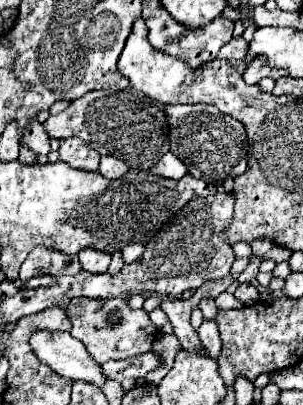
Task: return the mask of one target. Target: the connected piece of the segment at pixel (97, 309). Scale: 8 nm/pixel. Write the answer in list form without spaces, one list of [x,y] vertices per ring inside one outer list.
[[[120,295],[114,299],[70,299],[66,311],[72,321],[72,337],[84,343],[96,363],[142,355],[152,347],[156,327],[144,309],[132,309],[128,305],[128,295]]]

